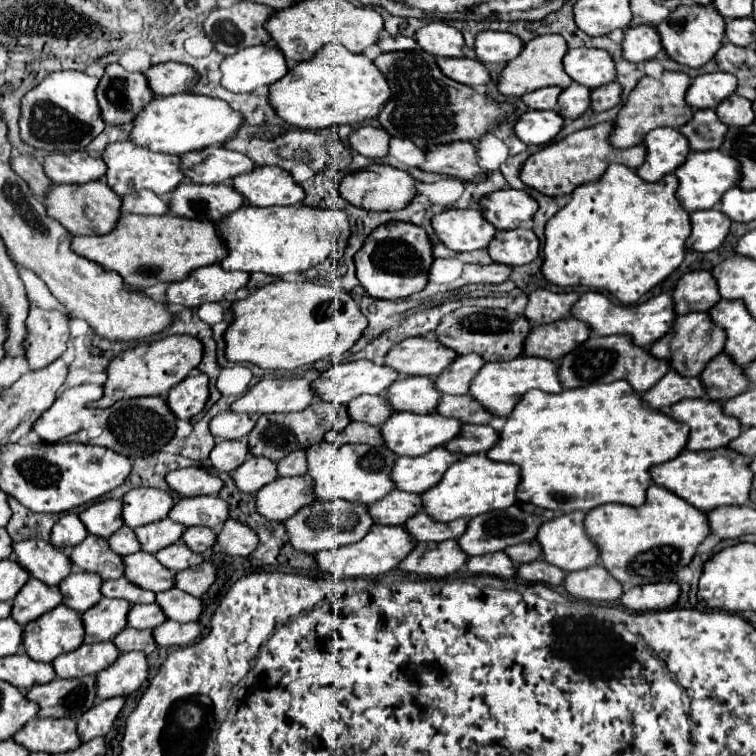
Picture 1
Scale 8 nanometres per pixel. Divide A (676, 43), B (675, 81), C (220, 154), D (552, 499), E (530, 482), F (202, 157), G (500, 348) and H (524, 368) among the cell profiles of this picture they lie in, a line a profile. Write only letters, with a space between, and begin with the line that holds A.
A
B
C F
D E
G
H

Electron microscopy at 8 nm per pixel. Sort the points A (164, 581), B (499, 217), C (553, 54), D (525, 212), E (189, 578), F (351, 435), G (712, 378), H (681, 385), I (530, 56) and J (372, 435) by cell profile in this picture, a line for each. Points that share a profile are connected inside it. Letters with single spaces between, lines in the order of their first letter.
A
B D
C I
E
F J
G
H

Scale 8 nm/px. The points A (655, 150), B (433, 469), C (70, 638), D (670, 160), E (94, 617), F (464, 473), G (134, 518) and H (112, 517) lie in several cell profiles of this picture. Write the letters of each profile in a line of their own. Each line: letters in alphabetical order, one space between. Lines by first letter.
A D
B
C
E
F
G
H

